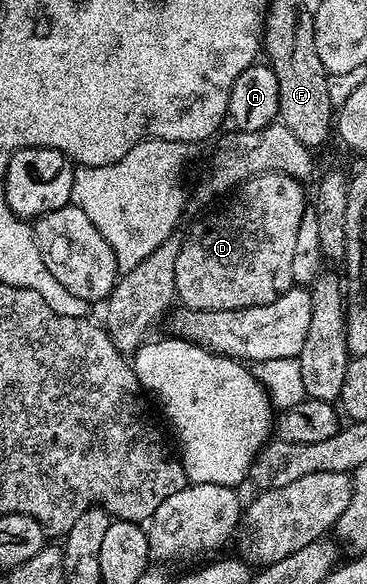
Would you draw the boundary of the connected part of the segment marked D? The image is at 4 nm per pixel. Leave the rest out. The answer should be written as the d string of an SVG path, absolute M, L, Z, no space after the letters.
M270 172L267 174L258 174L249 176L244 179L245 183L232 191L233 199L226 204L222 210L214 212L210 218L205 218L202 222L197 222L193 226L193 231L184 235L184 242L179 248L178 259L175 262L175 290L176 297L180 305L186 310L242 310L243 308L251 308L259 304L271 304L271 300L275 300L283 293L290 289L293 273L291 272L291 255L295 253L295 240L299 233L299 222L303 220L303 212L307 209L305 202L305 190L300 181L292 178L289 174L280 172Z

